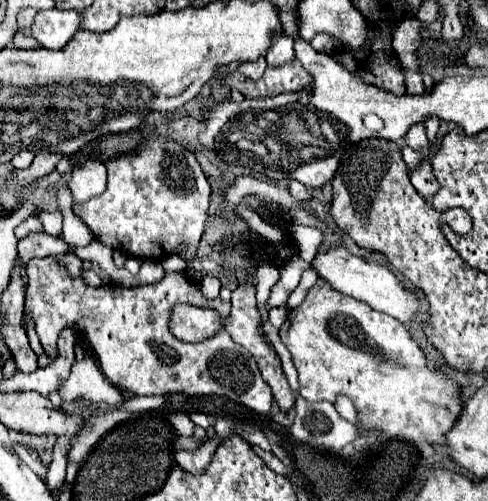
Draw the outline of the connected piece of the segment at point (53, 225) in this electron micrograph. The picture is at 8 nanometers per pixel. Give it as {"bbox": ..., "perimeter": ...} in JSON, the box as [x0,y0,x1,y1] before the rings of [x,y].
{"bbox":[36,209,62,237],"perimeter":[[[56,209],[52,213],[40,213],[36,217],[42,223],[42,227],[44,227],[46,233],[56,235],[56,237],[62,233],[62,211],[60,209]]]}

